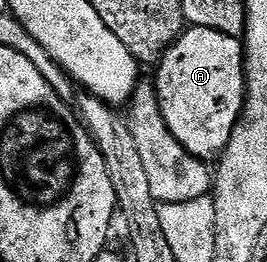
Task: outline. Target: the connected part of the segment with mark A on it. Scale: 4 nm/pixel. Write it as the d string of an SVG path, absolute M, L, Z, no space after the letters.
M192 25L163 55L158 99L165 122L192 155L205 161L211 160L211 155L219 156L232 144L232 134L244 114L246 52L243 42L218 29Z

